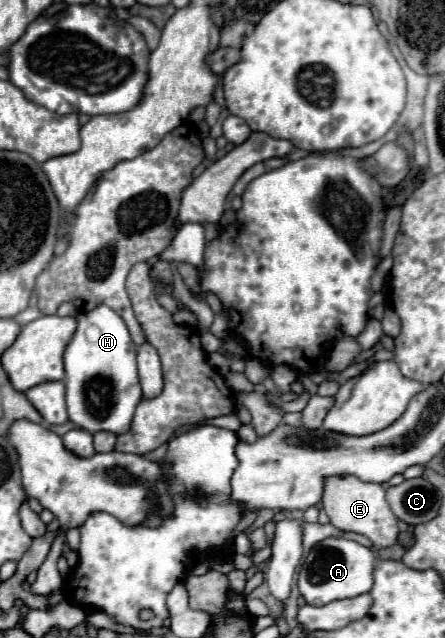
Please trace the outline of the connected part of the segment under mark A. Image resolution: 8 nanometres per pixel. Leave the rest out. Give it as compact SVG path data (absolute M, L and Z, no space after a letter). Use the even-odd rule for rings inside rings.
M327 537L317 543L307 555L301 571L297 587L309 605L321 607L337 599L353 599L361 593L371 591L373 587L373 571L375 571L375 551L345 539L345 537Z

